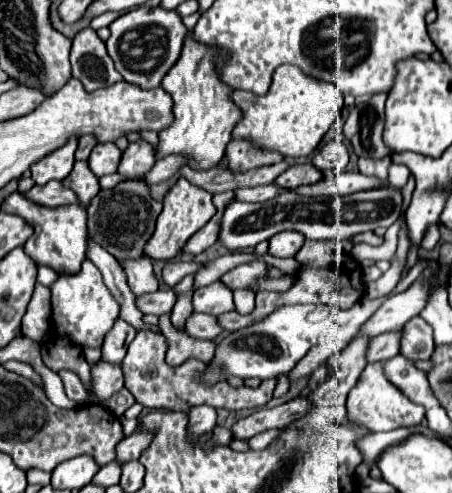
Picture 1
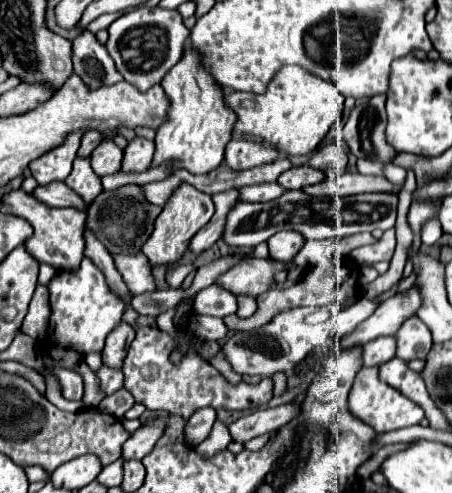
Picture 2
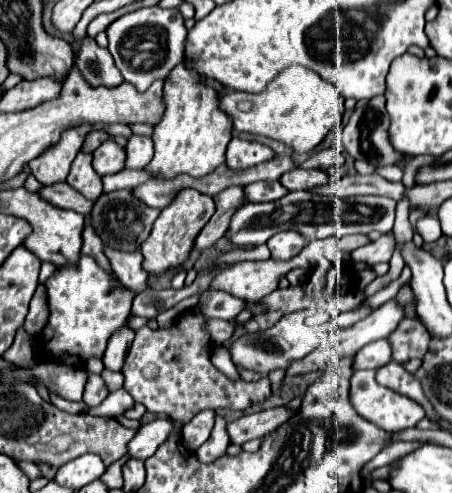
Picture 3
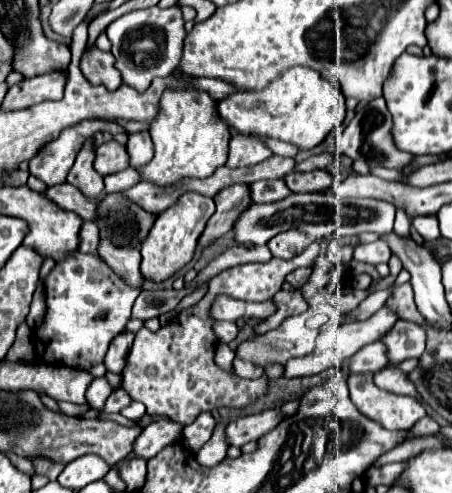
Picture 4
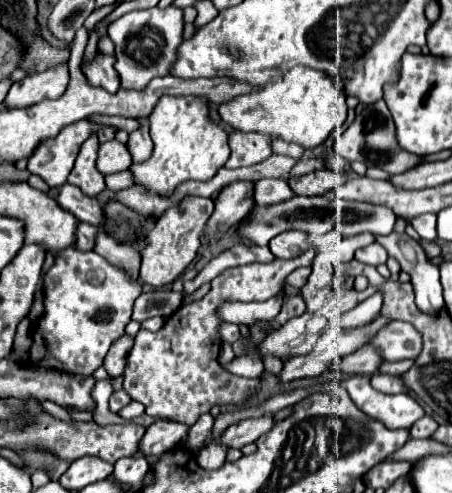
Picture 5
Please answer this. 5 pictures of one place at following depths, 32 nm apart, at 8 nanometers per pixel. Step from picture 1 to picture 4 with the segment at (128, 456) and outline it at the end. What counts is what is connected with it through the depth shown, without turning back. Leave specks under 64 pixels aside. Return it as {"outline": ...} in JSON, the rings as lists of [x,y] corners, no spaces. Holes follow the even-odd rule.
{"outline":[[[160,418],[150,422],[148,426],[142,428],[140,436],[134,440],[132,444],[132,454],[138,458],[152,458],[156,456],[156,452],[160,452],[160,448],[164,448],[164,444],[170,444],[172,440],[182,438],[182,424],[176,424],[168,418]]]}

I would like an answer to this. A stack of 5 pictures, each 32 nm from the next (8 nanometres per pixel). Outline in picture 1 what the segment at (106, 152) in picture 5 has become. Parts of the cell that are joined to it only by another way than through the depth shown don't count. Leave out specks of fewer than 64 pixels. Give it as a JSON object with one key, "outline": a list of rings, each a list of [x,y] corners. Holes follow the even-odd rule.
{"outline":[[[96,144],[94,150],[90,152],[88,166],[94,172],[94,176],[102,178],[106,174],[116,172],[120,156],[122,156],[122,152],[116,148],[116,144]]]}

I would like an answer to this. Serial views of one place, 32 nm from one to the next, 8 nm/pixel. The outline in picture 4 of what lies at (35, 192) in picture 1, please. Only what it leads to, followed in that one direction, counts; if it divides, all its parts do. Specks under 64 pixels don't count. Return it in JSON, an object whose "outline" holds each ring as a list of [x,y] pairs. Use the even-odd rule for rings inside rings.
{"outline":[[[56,184],[44,190],[44,196],[58,204],[64,210],[72,210],[84,220],[92,220],[96,216],[96,200],[88,200],[78,188],[72,188],[72,184]]]}

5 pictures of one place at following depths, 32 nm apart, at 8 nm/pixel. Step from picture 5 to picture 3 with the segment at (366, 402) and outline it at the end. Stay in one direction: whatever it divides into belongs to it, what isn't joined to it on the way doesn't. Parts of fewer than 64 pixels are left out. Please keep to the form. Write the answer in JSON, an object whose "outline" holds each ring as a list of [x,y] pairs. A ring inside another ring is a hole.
{"outline":[[[376,370],[354,372],[352,386],[350,386],[350,404],[354,406],[358,416],[362,416],[364,420],[376,424],[380,430],[386,430],[386,432],[396,432],[396,430],[402,430],[402,428],[416,426],[426,416],[424,408],[420,408],[420,404],[416,404],[414,400],[378,384],[376,382]]]}

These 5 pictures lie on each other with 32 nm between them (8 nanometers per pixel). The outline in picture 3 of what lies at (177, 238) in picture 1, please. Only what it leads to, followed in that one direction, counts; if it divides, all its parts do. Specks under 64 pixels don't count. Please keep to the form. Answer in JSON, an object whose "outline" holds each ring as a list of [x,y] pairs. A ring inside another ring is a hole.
{"outline":[[[182,188],[174,196],[174,200],[160,212],[148,240],[142,244],[144,268],[150,274],[160,274],[160,272],[168,272],[182,266],[182,262],[188,258],[192,250],[196,234],[204,228],[204,224],[212,218],[212,214],[214,214],[214,202],[210,196],[196,192],[192,188]]]}

